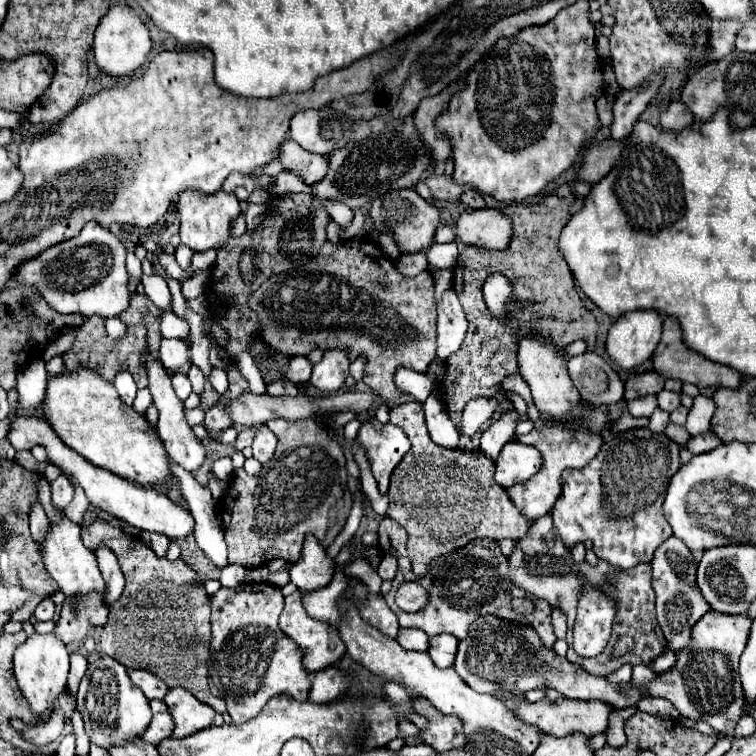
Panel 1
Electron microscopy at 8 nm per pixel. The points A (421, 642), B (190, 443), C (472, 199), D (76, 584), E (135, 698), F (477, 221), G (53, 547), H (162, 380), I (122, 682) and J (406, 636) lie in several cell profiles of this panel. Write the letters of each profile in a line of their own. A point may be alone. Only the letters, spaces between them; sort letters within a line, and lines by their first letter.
A J
B H
C
D G
E I
F

